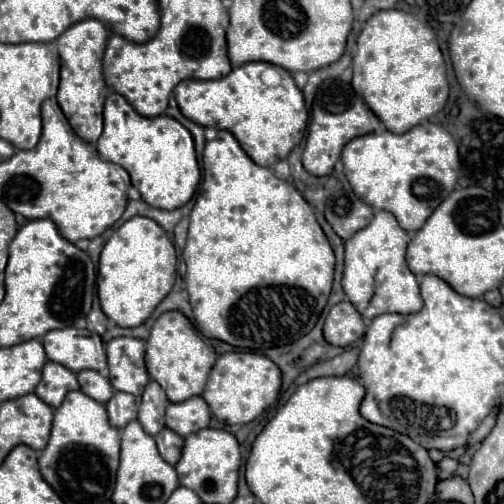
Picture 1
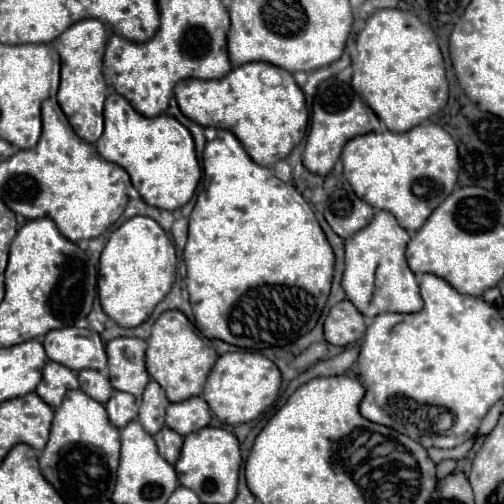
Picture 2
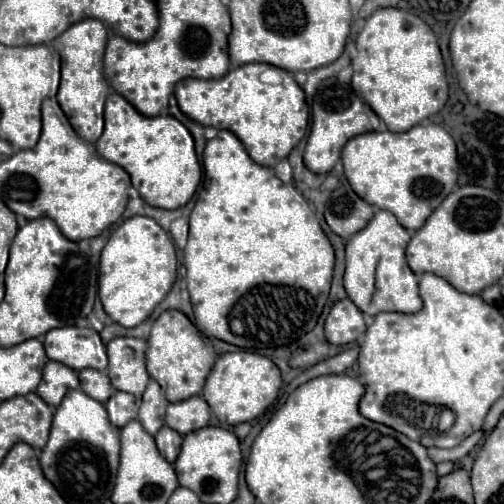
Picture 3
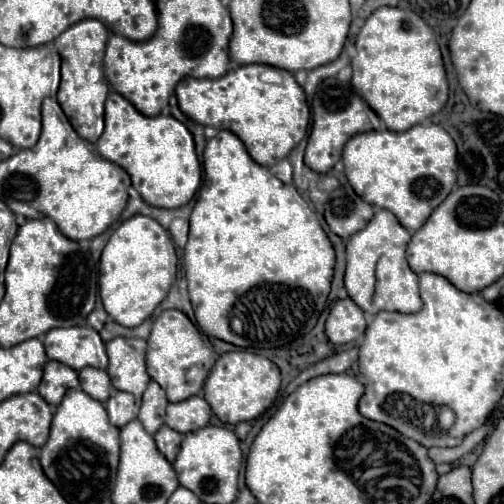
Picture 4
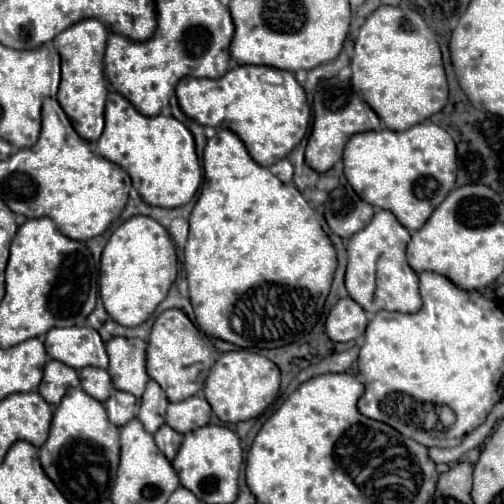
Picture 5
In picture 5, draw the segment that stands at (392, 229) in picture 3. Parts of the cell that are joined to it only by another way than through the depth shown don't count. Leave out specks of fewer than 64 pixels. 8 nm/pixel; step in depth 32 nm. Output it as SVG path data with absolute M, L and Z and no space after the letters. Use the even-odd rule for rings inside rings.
M378 210L372 222L356 232L348 240L348 268L346 268L346 290L366 312L378 310L398 310L398 312L418 312L422 306L418 294L418 274L406 262L406 244L410 232L396 220L388 210Z

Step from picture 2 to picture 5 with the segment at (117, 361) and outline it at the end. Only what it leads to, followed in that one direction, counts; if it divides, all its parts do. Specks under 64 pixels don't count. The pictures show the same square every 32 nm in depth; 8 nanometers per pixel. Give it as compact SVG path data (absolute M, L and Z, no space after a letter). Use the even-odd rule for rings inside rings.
M112 338L106 342L106 352L110 356L108 374L112 376L114 388L130 392L136 398L142 396L148 378L146 372L146 342L140 338Z

